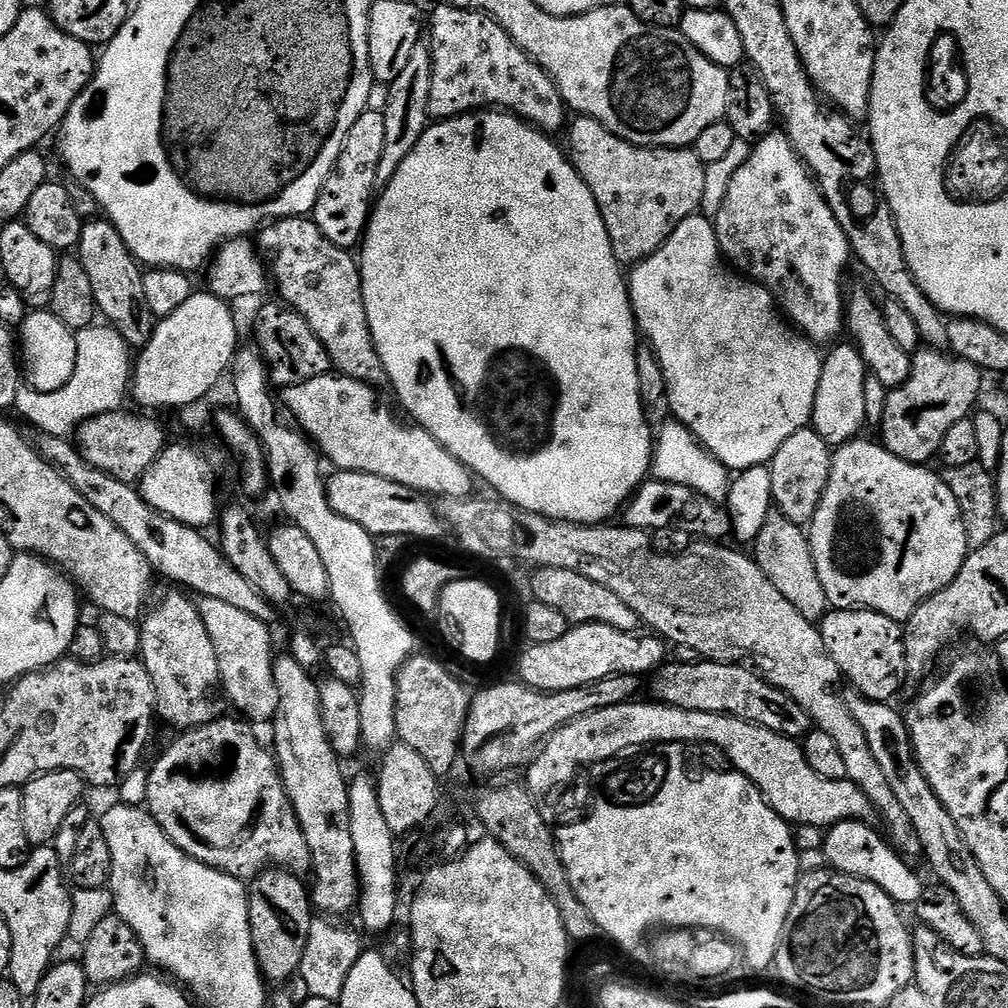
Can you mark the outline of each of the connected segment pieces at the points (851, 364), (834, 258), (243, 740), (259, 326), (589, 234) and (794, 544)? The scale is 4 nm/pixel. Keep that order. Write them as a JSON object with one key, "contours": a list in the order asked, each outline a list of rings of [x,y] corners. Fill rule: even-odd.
{"contours":[[[[851,342],[837,343],[829,351],[830,354],[826,354],[821,361],[812,427],[831,447],[837,448],[855,439],[861,433],[862,426],[865,427],[864,386],[868,369],[859,350]]],[[[770,131],[752,144],[750,158],[738,166],[714,223],[725,261],[747,279],[761,284],[776,299],[781,313],[803,335],[817,346],[828,346],[841,339],[846,328],[844,267],[853,251],[842,226],[838,226],[838,218],[834,218],[826,198],[814,183],[808,165],[793,150],[784,131]]],[[[217,718],[208,724],[200,724],[197,728],[189,728],[183,734],[177,735],[180,737],[157,758],[156,765],[151,765],[148,773],[147,811],[151,812],[154,819],[158,822],[160,829],[172,839],[174,846],[178,846],[186,855],[192,856],[198,862],[202,862],[211,868],[217,868],[218,871],[230,874],[239,880],[245,882],[251,881],[253,878],[259,876],[261,872],[265,871],[269,865],[297,874],[311,873],[312,855],[310,854],[310,846],[306,842],[302,826],[298,822],[295,810],[292,808],[288,792],[284,789],[284,780],[280,776],[276,757],[269,749],[267,752],[260,745],[259,738],[252,733],[253,725],[251,723],[245,722],[240,718],[235,719],[223,720],[223,718]]],[[[283,302],[264,304],[256,316],[255,347],[265,362],[268,379],[273,385],[291,386],[301,384],[310,378],[327,376],[333,371],[332,359],[322,346],[318,334],[310,328],[310,322],[302,314]]],[[[477,110],[468,112],[464,116],[455,116],[453,120],[441,120],[429,123],[422,134],[418,146],[406,154],[406,162],[398,166],[394,178],[379,193],[375,201],[371,216],[368,217],[368,228],[364,231],[364,239],[358,248],[358,263],[360,265],[360,281],[362,294],[366,306],[366,318],[370,322],[370,330],[374,338],[374,346],[378,350],[378,358],[382,358],[382,366],[386,366],[388,384],[396,391],[400,404],[413,416],[419,427],[425,428],[439,444],[448,451],[458,462],[467,466],[473,477],[485,480],[493,488],[499,499],[513,504],[523,512],[533,512],[539,516],[549,516],[551,520],[569,520],[571,524],[602,524],[613,519],[612,516],[621,511],[631,500],[636,489],[649,479],[652,470],[652,453],[654,451],[654,428],[648,425],[646,405],[640,393],[638,382],[638,362],[636,349],[638,347],[638,329],[636,316],[632,312],[632,295],[628,293],[628,280],[622,273],[622,266],[614,258],[614,250],[610,246],[610,234],[606,234],[606,222],[602,222],[602,214],[598,210],[598,202],[594,202],[594,194],[590,194],[590,186],[582,182],[578,170],[572,165],[565,149],[555,144],[549,133],[541,132],[533,124],[513,116],[511,112],[503,110]]],[[[771,511],[759,530],[754,543],[756,565],[770,578],[770,582],[782,593],[782,598],[802,614],[802,618],[813,622],[823,620],[830,610],[826,590],[818,582],[818,566],[814,566],[814,554],[810,550],[807,531],[801,525],[790,522],[778,511]]]]}

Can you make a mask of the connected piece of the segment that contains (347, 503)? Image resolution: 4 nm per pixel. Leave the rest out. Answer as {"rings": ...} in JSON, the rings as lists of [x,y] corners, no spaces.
{"rings":[[[339,470],[333,473],[326,480],[328,507],[333,508],[342,518],[358,522],[358,526],[362,526],[362,530],[369,532],[373,538],[390,534],[408,535],[418,542],[436,540],[446,532],[445,521],[440,519],[433,501],[427,495],[398,482],[390,482],[390,478],[378,478],[378,474]]]}

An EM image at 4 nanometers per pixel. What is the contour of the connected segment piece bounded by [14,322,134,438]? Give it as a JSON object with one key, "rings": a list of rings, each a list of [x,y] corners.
{"rings":[[[97,322],[89,328],[83,328],[80,332],[75,333],[75,338],[76,365],[74,366],[74,374],[70,374],[70,382],[66,382],[66,386],[62,386],[62,390],[39,392],[24,386],[16,396],[14,412],[25,416],[37,428],[37,433],[45,436],[71,437],[82,422],[86,422],[98,414],[121,411],[125,407],[124,399],[129,399],[130,396],[130,381],[134,375],[134,352],[124,341],[122,334],[118,334],[116,327],[109,326],[104,322]]]}

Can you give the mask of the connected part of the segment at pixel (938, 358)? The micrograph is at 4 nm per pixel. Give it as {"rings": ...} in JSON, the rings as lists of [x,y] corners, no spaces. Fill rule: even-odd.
{"rings":[[[921,347],[912,356],[912,369],[902,386],[891,389],[886,398],[885,413],[878,427],[884,448],[898,454],[911,464],[927,465],[940,455],[946,433],[957,422],[973,415],[980,391],[984,388],[985,373],[974,362],[966,362],[947,351]]]}

